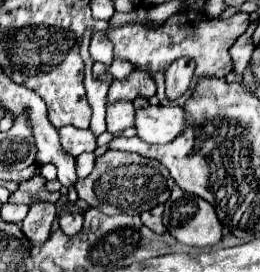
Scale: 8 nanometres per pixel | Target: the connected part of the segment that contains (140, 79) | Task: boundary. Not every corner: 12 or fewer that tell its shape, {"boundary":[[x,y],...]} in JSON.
{"boundary":[[136,68],[113,81],[107,103],[150,98],[156,94],[152,74]]}

